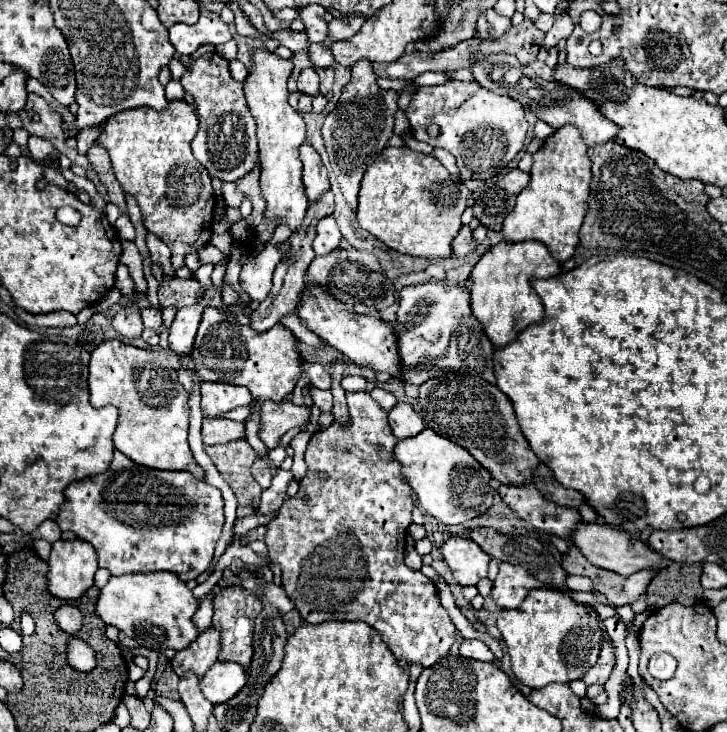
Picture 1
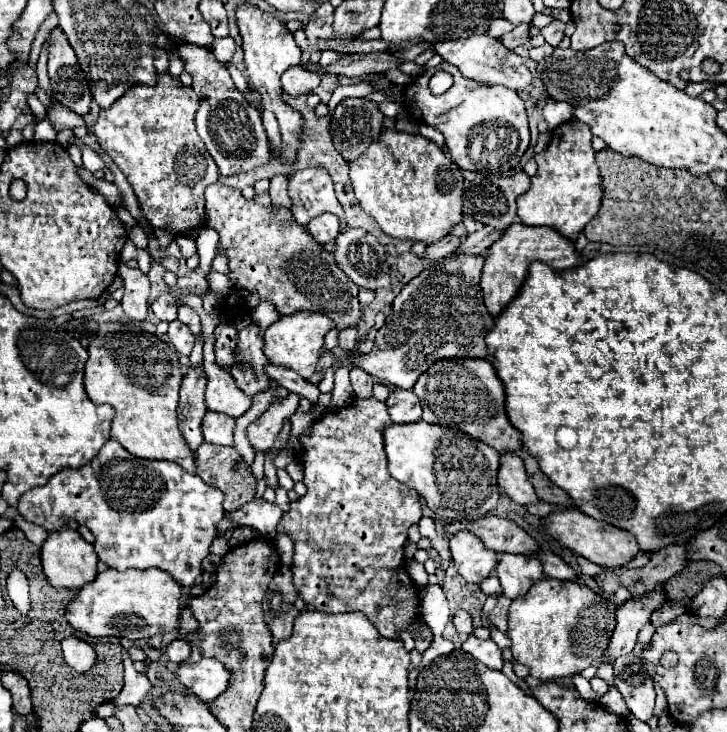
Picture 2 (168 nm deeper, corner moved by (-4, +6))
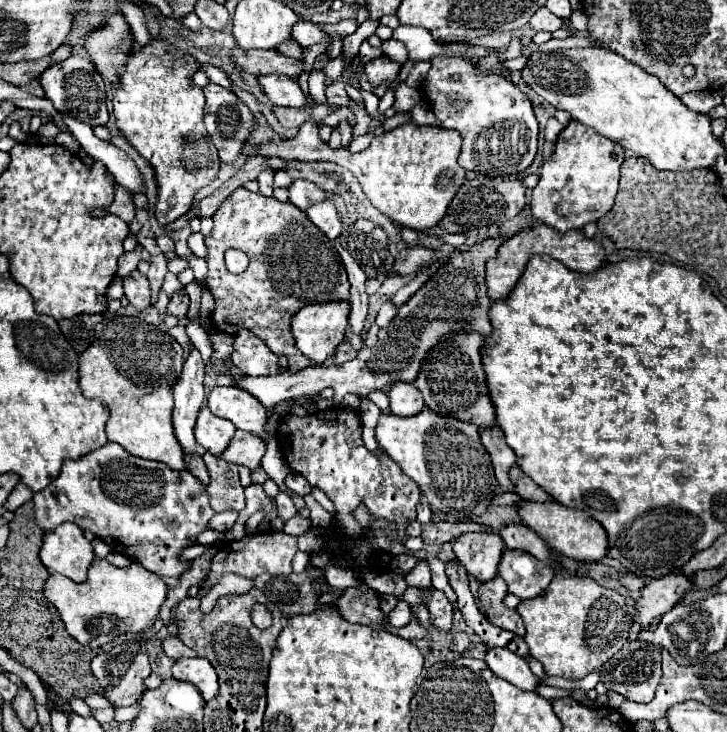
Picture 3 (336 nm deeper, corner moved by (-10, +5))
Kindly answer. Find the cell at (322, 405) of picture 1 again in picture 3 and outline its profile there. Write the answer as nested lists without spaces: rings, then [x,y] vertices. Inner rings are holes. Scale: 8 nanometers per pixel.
[[[240,331],[232,343],[234,351],[230,361],[244,373],[244,375],[272,375],[278,373],[278,357],[256,337],[248,331]]]

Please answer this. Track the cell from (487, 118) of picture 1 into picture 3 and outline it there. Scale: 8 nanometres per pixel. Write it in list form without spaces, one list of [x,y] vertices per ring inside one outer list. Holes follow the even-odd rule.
[[[434,57],[422,87],[440,125],[462,135],[462,155],[458,163],[464,169],[488,177],[504,177],[522,173],[534,161],[538,121],[530,99],[508,77],[478,73],[478,67],[470,59]]]

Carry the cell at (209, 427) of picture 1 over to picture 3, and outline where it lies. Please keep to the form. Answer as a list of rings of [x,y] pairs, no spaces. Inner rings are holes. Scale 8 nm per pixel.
[[[206,405],[198,411],[194,437],[212,455],[220,455],[228,447],[234,433],[236,433],[236,427],[230,421],[212,415],[212,411]]]

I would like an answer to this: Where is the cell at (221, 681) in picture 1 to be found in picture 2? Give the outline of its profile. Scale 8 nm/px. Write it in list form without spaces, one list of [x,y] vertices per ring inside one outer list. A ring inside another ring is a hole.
[[[202,658],[198,664],[180,664],[178,678],[206,702],[214,702],[228,690],[232,672],[214,658]]]

